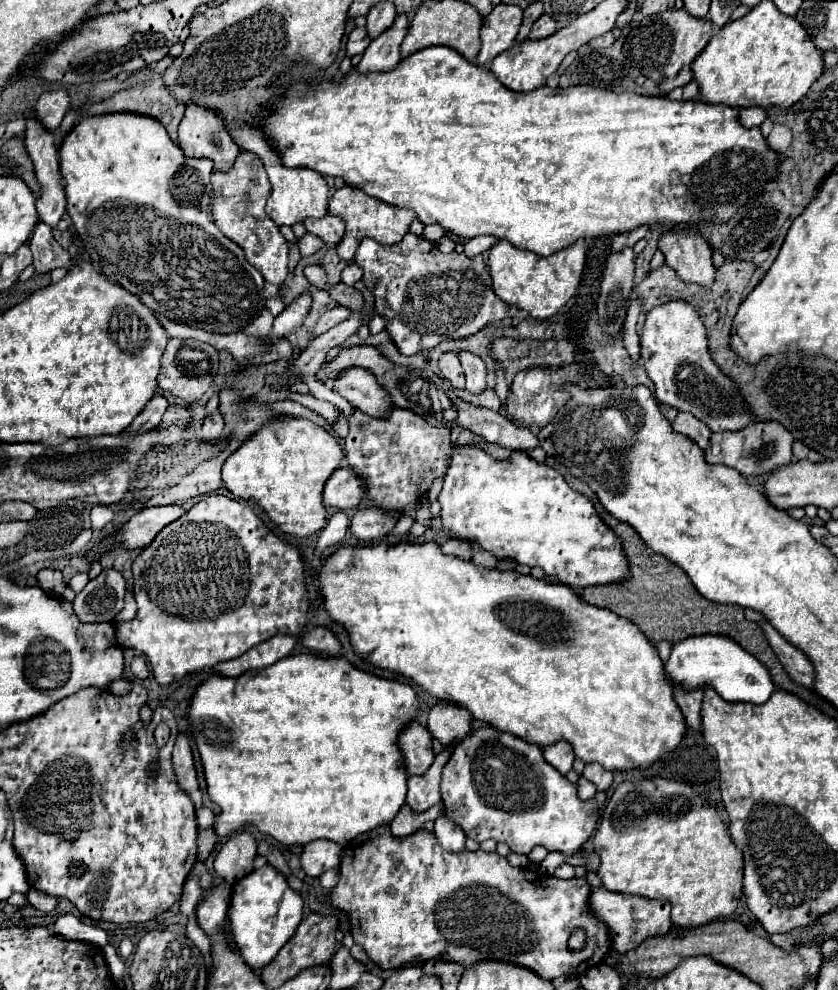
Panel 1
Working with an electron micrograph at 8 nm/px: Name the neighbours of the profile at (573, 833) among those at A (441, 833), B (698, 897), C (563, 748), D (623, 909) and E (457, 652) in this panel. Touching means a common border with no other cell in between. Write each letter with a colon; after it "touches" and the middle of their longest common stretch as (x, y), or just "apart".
A: touches (457, 824)
B: touches (597, 822)
C: touches (550, 763)
D: apart
E: touches (514, 735)

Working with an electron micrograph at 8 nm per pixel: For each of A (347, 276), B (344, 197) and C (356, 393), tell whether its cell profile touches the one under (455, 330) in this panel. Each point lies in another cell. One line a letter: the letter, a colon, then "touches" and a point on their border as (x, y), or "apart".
A: touches (360, 267)
B: touches (360, 242)
C: apart

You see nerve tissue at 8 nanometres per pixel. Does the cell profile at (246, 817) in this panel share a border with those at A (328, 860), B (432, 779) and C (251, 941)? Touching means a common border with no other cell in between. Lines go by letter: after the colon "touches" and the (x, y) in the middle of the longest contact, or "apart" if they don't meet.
A: touches (323, 839)
B: touches (407, 788)
C: apart

